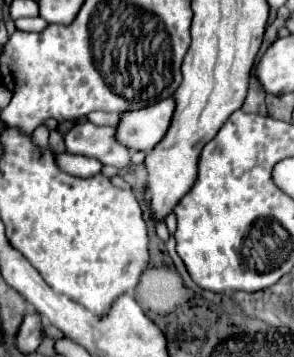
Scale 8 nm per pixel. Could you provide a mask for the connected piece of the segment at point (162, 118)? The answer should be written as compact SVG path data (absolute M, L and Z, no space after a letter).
M165 98L153 106L125 112L117 126L119 142L129 146L129 150L153 150L157 142L161 142L167 134L173 112L175 98Z

